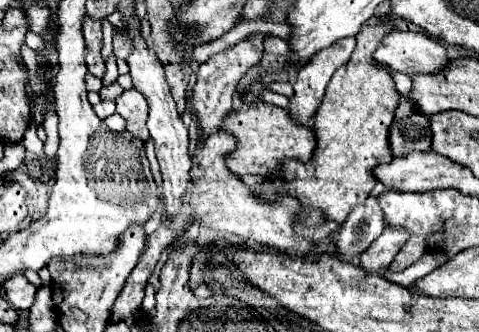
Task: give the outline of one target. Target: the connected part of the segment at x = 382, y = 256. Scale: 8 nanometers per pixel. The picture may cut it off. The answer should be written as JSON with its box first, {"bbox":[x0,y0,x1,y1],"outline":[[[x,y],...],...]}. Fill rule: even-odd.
{"bbox":[359,227,409,273],"outline":[[[387,227],[381,233],[381,237],[371,243],[369,251],[361,253],[359,265],[369,273],[387,269],[407,239],[409,239],[407,231],[397,231],[397,227]]]}

